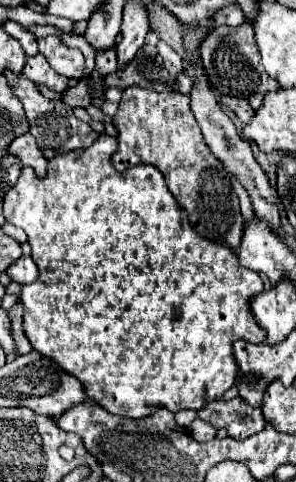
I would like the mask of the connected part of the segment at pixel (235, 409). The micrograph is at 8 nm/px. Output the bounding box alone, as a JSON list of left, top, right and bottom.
[197,397,265,439]

